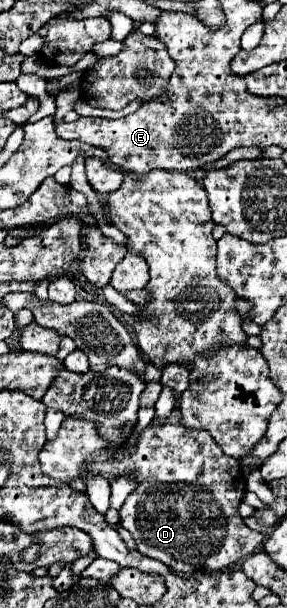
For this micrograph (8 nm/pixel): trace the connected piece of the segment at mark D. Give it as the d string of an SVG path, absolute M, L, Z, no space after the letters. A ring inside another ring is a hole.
M177 407L163 423L153 419L137 437L135 437L135 423L125 425L123 443L115 445L115 449L111 449L109 453L101 453L103 449L107 449L107 441L97 433L97 425L89 419L77 419L69 415L63 419L57 437L43 445L43 451L39 453L39 461L45 475L65 483L77 477L91 477L91 475L101 475L107 481L117 477L133 479L137 483L137 489L127 497L119 513L121 513L121 525L133 535L139 553L161 561L175 573L193 573L197 567L203 567L207 571L219 571L255 553L263 543L263 535L245 527L243 517L239 515L237 509L245 495L245 475L239 467L239 461L225 455L215 443L215 439L207 435L207 431L195 431L183 427L181 413ZM129 441L135 447L131 447L131 451L125 453L123 445L125 443L129 445Z

